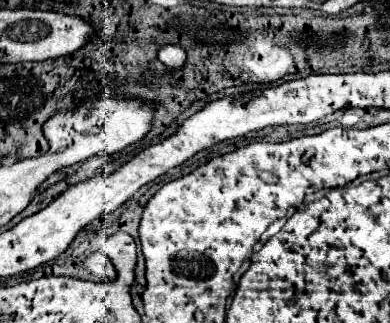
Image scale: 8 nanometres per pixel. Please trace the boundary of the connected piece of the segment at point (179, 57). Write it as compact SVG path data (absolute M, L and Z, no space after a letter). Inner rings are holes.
M164 45L160 49L160 61L170 69L170 71L178 71L184 67L186 61L186 51L178 45Z

